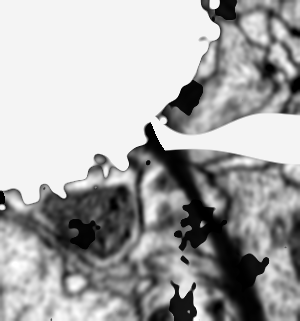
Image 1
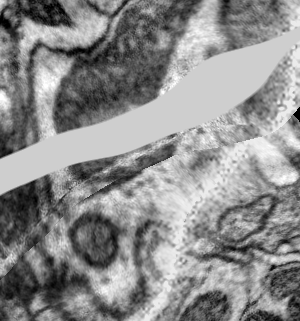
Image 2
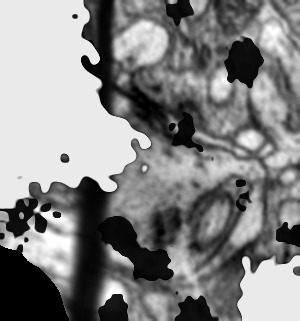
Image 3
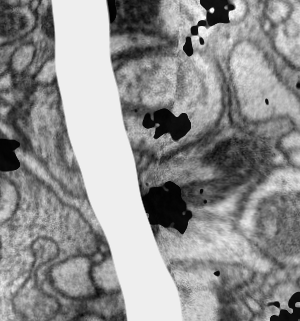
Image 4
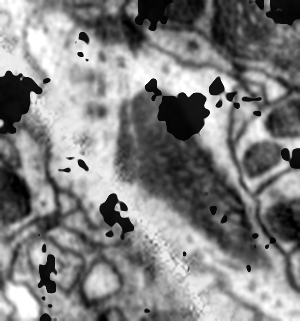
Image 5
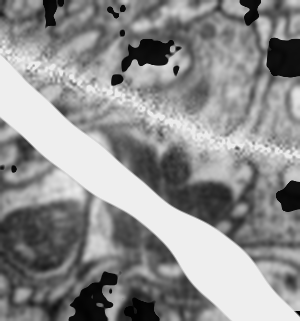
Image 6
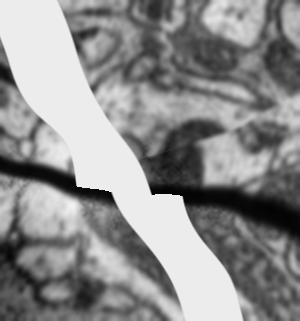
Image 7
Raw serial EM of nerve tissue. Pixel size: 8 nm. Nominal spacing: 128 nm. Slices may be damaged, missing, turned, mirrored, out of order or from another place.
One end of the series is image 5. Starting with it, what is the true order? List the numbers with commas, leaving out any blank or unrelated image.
5, 7, 2, 3, 4, 1, 6

